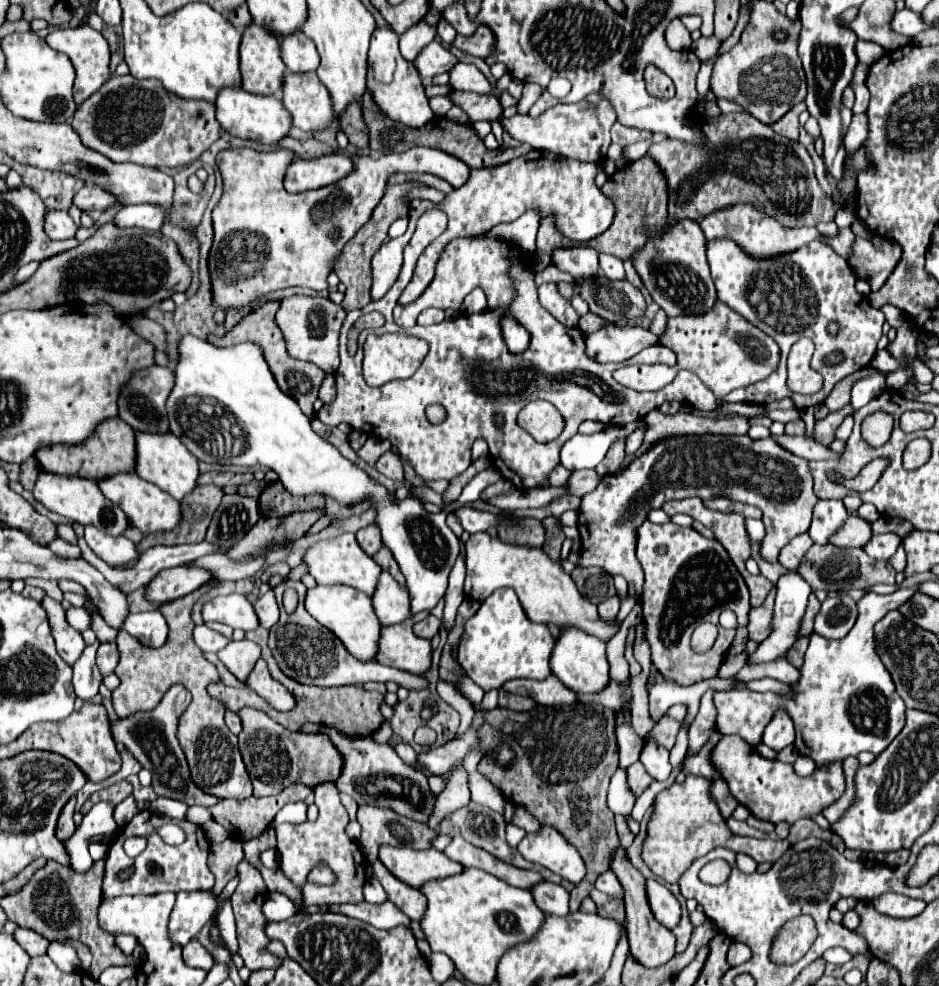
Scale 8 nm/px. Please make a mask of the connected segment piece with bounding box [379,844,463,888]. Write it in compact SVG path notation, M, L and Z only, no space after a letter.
M385 844L379 848L379 860L401 882L407 882L415 888L423 886L423 882L429 882L431 878L447 878L463 870L457 862L451 862L443 852L435 848L413 850Z

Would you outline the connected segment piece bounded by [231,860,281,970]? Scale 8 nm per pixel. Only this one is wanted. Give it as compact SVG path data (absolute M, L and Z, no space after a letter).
M239 862L237 866L237 874L239 874L239 884L231 896L231 906L233 906L233 914L235 914L235 924L237 924L237 940L239 940L239 954L245 960L245 966L249 966L249 970L261 970L261 968L277 968L281 966L281 960L275 958L273 954L261 950L261 946L267 946L271 942L271 938L265 934L265 924L269 924L269 920L263 914L263 902L267 900L267 888L265 882L259 874L259 870L255 866L251 866L249 862Z

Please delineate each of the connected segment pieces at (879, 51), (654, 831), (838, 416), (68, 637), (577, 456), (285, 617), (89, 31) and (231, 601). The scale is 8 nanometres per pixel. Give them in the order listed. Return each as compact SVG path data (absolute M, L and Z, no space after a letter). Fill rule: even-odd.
M861 39L855 44L855 52L858 60L869 64L869 66L877 62L877 60L885 54L885 50L883 50L879 44Z
M689 774L683 784L673 784L655 798L655 812L649 822L649 834L643 844L643 860L655 876L665 882L677 882L681 874L693 864L693 860L705 856L713 848L731 848L735 852L749 854L755 862L775 862L789 848L787 840L757 840L747 836L735 836L721 818L717 802L711 796L711 780Z
M847 404L847 406L843 406L841 410L831 412L827 418L819 420L819 422L817 422L817 426L815 426L817 442L821 442L823 446L829 446L829 442L833 442L833 440L835 440L835 438L833 438L833 432L837 430L837 426L843 422L843 418L845 418L845 416L851 416L853 412L855 412L855 410L853 410L853 406L851 406L851 404Z
M45 596L41 600L45 612L47 612L47 618L49 618L49 626L51 626L51 634L53 634L53 640L57 644L57 652L59 656L67 662L67 664L75 664L75 660L79 658L79 654L83 652L83 638L81 638L81 632L77 630L71 630L71 626L67 626L67 620L65 620L65 610L61 608L59 602L55 602L53 598Z
M635 420L631 424L623 426L607 426L603 432L585 436L585 434L575 434L569 438L561 450L561 464L567 470L585 470L585 468L595 468L607 454L609 446L615 440L627 438L633 434L637 428L647 430L645 420Z
M285 580L282 584L275 586L276 601L280 609L279 622L275 626L271 626L269 630L269 648L273 652L273 658L277 662L277 666L281 668L281 672L301 684L315 684L315 686L347 686L347 684L363 684L363 682L397 682L405 688L425 688L427 682L419 676L407 674L403 670L391 668L391 666L383 666L375 660L359 660L355 656L351 656L347 652L347 648L343 646L343 642L325 626L321 626L315 618L311 618L311 614L307 614L305 606L303 606L303 598L305 598L305 586L303 582L293 582L293 580ZM285 588L295 588L299 594L299 604L297 608L287 614L282 604L282 594Z
M85 24L85 26L77 26L77 28L57 28L45 40L53 50L67 54L69 60L73 62L73 66L77 70L77 78L75 78L75 86L73 86L73 96L75 96L77 104L87 100L93 92L97 92L109 80L109 44L101 32L97 32Z
M229 594L229 596L217 596L209 602L205 602L201 616L205 622L217 620L231 628L241 630L255 630L259 626L257 614L251 606L251 602L241 594Z

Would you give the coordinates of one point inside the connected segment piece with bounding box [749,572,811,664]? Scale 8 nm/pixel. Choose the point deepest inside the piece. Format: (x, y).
(792, 593)

